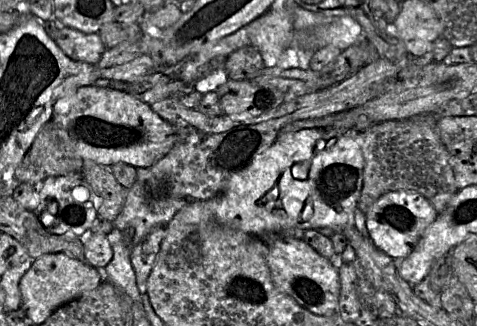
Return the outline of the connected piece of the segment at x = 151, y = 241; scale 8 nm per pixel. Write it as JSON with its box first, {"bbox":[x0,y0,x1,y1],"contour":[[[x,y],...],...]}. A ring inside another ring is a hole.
{"bbox":[131,225,165,294],"contour":[[[165,225],[154,228],[140,243],[131,248],[131,264],[140,294],[147,292],[147,280],[165,236],[165,229]]]}

